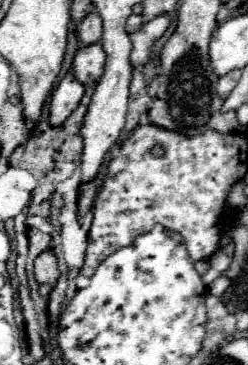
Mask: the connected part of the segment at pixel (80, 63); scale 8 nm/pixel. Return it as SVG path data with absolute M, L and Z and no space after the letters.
M96 42L96 44L84 46L78 50L78 54L74 58L72 72L80 82L92 84L102 76L104 64L106 64L106 52L104 52L102 44Z

